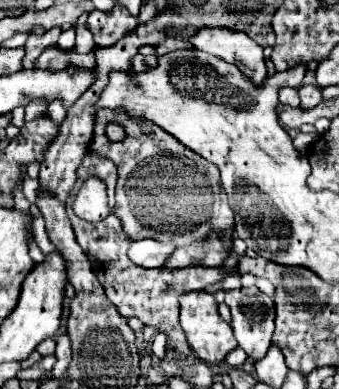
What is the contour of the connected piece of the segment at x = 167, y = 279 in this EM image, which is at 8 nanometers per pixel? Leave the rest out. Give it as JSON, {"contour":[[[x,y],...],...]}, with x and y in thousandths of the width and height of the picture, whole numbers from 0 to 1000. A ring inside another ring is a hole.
{"contour":[[[201,506],[201,517],[195,517],[195,537],[201,537],[201,558],[212,568],[224,614],[236,625],[236,635],[248,640],[248,650],[260,656],[260,666],[271,676],[271,697],[283,702],[289,722],[301,728],[319,769],[348,789],[348,799],[366,815],[407,815],[431,835],[460,835],[501,871],[507,871],[507,846],[531,846],[525,763],[537,753],[596,748],[608,733],[643,728],[667,707],[708,702],[702,681],[690,681],[678,692],[667,692],[667,686],[608,686],[608,681],[560,681],[560,686],[543,686],[543,692],[490,692],[490,686],[419,692],[378,666],[383,609],[372,609],[372,599],[360,589],[360,573],[348,568],[348,558],[336,548],[324,548],[307,568],[283,573],[283,589],[236,589],[236,563],[224,563],[224,553],[212,548],[206,522],[212,522],[212,506]]]}

